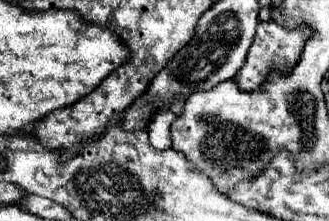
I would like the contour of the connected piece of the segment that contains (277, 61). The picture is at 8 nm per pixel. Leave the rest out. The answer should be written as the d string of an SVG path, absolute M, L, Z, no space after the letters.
M268 21L268 23L258 23L258 29L256 29L256 37L254 37L254 43L248 51L248 59L244 63L244 67L238 71L236 75L236 81L240 85L240 89L244 91L254 91L258 89L264 81L266 81L266 75L270 73L270 69L276 69L280 67L282 71L290 69L292 65L298 63L300 59L300 53L302 53L302 47L306 43L306 37L310 35L312 31L302 27L302 29L294 29L294 31L288 31L280 25L276 25L274 21Z

